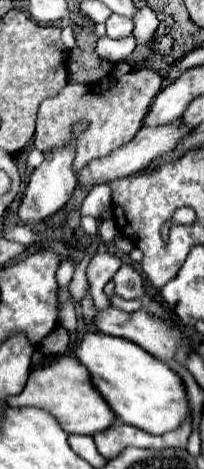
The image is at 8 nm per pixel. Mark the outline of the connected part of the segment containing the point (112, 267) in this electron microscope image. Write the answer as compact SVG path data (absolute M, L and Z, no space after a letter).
M99 252L95 254L91 260L89 260L89 266L87 266L87 278L89 278L89 292L91 292L91 298L93 298L93 304L99 312L107 310L111 304L109 304L109 298L103 294L103 286L115 276L115 272L121 268L121 258L117 258L115 254L109 254L109 252Z

